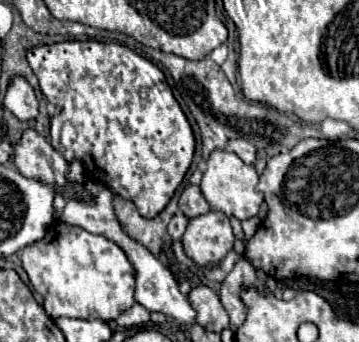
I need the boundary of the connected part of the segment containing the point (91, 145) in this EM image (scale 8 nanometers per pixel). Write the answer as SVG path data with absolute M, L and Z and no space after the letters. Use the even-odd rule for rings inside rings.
M96 40L36 46L28 50L28 64L34 70L40 90L48 102L62 108L62 112L52 118L50 134L52 146L62 152L64 160L68 164L72 160L82 160L84 164L86 150L92 156L94 166L104 172L104 182L114 194L134 202L144 218L162 212L176 188L182 184L196 146L190 122L176 102L164 72L126 46L102 44Z

